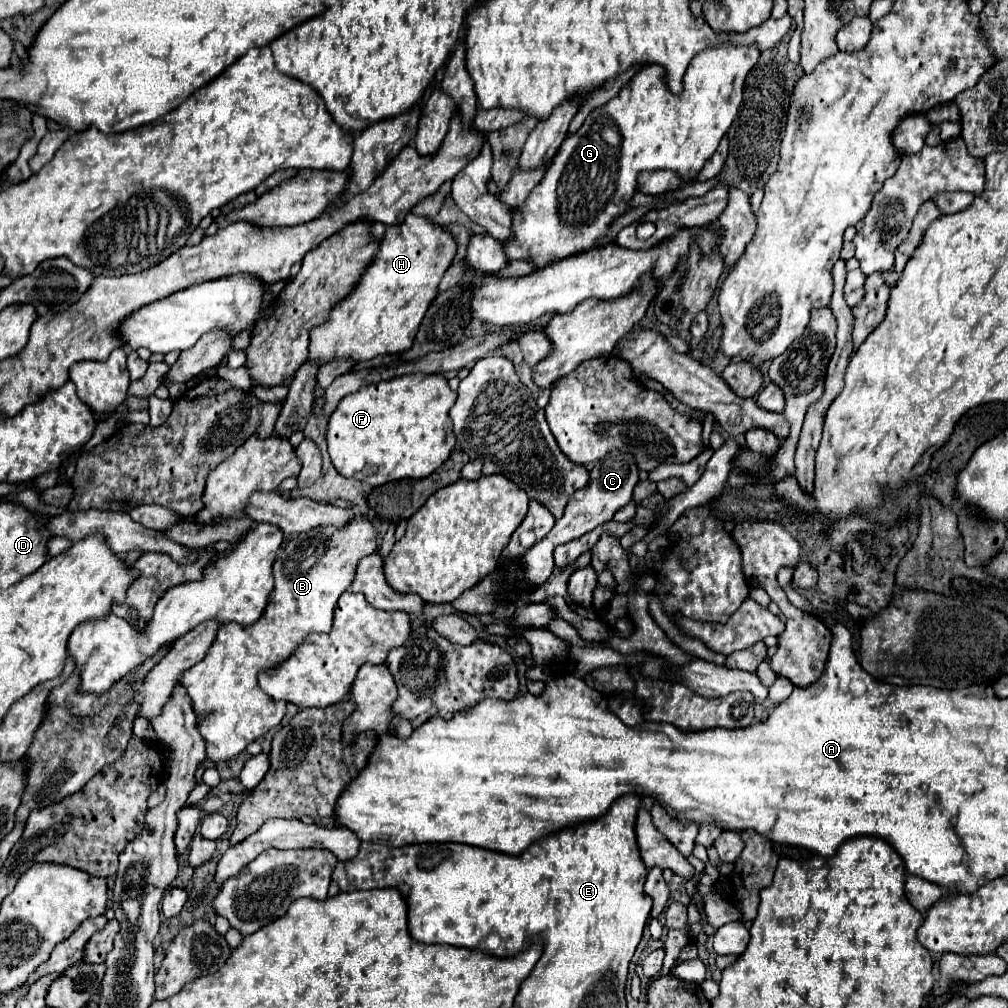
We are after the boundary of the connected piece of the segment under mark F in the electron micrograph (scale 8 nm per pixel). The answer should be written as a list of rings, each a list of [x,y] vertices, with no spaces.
[[[405,374],[389,382],[367,384],[357,392],[345,396],[329,418],[327,444],[329,456],[337,472],[345,478],[367,482],[369,486],[383,486],[387,482],[407,478],[427,478],[433,474],[451,454],[455,442],[447,442],[449,410],[455,404],[455,392],[449,388],[443,374]]]

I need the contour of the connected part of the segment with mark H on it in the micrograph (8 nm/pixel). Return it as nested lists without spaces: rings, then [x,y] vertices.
[[[407,214],[401,226],[389,226],[377,254],[359,276],[355,288],[333,306],[321,326],[311,330],[309,360],[317,364],[333,358],[371,360],[379,354],[409,350],[455,252],[457,242],[453,234],[423,216]]]

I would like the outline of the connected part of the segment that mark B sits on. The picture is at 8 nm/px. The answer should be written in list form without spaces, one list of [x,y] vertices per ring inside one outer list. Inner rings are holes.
[[[355,514],[341,528],[319,526],[309,534],[291,536],[279,550],[273,564],[275,588],[265,614],[249,626],[237,626],[235,622],[223,624],[207,658],[185,670],[179,680],[193,700],[195,714],[201,718],[199,732],[207,740],[209,760],[229,760],[241,754],[247,744],[281,722],[287,704],[269,700],[265,692],[259,692],[257,674],[283,662],[307,634],[331,630],[339,596],[351,586],[359,560],[375,550],[375,528],[361,514]]]

